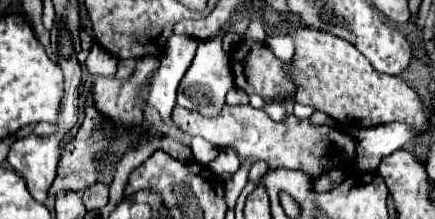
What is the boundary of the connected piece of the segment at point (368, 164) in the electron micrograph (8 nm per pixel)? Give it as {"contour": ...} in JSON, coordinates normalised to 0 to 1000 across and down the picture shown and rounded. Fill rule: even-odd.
{"contour":[[[922,557],[807,594],[802,612],[821,630],[816,758],[839,785],[862,785],[880,712],[894,712],[931,658],[954,648],[954,621],[940,603],[940,575]]]}

